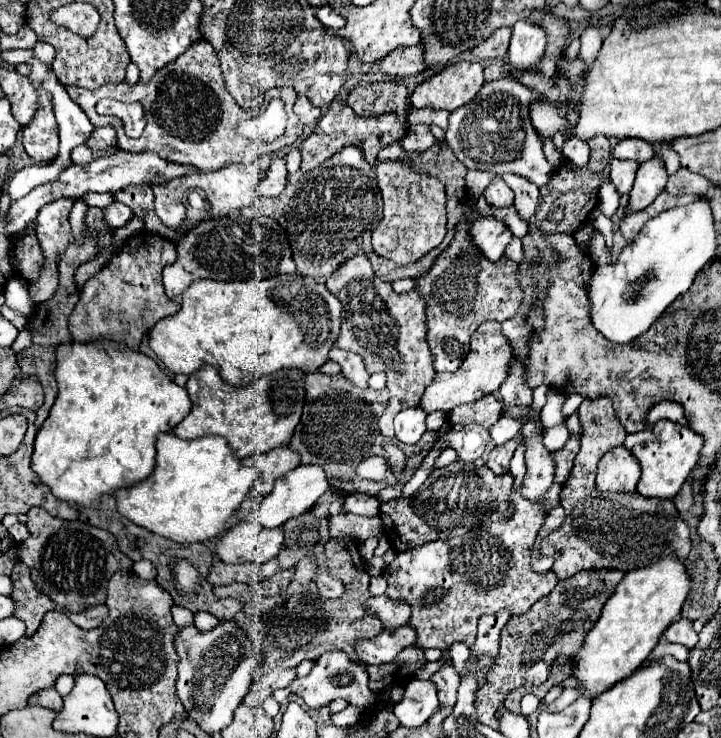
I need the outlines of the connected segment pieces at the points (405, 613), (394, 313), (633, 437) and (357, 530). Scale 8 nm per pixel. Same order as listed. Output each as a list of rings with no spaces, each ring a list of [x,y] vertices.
[[[374,596],[366,600],[366,610],[380,618],[384,628],[398,628],[408,624],[410,620],[410,606],[402,604],[398,600],[390,600],[386,596]]]
[[[362,253],[346,260],[328,280],[326,286],[342,302],[342,334],[336,342],[338,348],[356,352],[364,358],[368,372],[388,374],[388,408],[378,420],[380,432],[386,438],[394,438],[392,420],[398,408],[418,406],[424,388],[434,380],[432,356],[426,342],[426,302],[418,290],[396,294],[392,286],[374,276],[368,258]]]
[[[642,431],[634,434],[628,434],[624,441],[624,446],[628,449],[632,448],[636,444],[641,444],[643,441],[648,440],[651,433],[651,440],[654,438],[652,432],[650,431]]]
[[[340,512],[338,516],[330,518],[330,536],[332,538],[354,538],[354,540],[366,540],[374,534],[378,534],[382,528],[380,516],[376,518],[364,518],[356,516],[352,512]]]

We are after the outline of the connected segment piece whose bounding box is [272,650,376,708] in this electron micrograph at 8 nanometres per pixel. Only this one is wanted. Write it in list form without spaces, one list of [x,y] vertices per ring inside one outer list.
[[[340,650],[322,654],[316,660],[316,664],[314,664],[314,668],[312,668],[312,672],[308,676],[298,678],[286,688],[276,690],[272,696],[278,703],[282,703],[292,693],[298,694],[306,702],[306,706],[310,706],[310,708],[328,706],[336,698],[342,698],[348,704],[362,706],[362,708],[368,708],[370,704],[376,702],[376,694],[370,692],[370,688],[368,688],[368,672],[366,672],[366,668],[362,664],[352,662],[348,658],[348,654],[340,652]]]

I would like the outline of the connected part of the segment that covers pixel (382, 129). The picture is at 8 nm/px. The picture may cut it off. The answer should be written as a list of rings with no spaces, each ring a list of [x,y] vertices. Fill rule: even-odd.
[[[334,102],[330,104],[330,108],[324,112],[324,116],[318,120],[314,132],[298,146],[300,154],[302,154],[302,166],[300,170],[302,172],[308,172],[308,170],[314,170],[316,166],[320,166],[324,160],[328,160],[330,156],[334,156],[340,148],[344,146],[362,146],[364,148],[364,156],[366,156],[366,162],[368,164],[374,164],[376,166],[376,156],[382,148],[394,144],[394,142],[400,142],[402,138],[406,136],[406,128],[404,124],[396,118],[396,114],[382,114],[378,118],[364,118],[364,116],[358,116],[348,104],[344,102]]]

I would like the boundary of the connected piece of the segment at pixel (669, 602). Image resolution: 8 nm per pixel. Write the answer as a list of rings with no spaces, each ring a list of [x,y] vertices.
[[[668,556],[648,568],[628,572],[618,584],[614,596],[610,596],[610,600],[604,604],[602,616],[586,634],[582,648],[572,658],[572,670],[576,670],[578,688],[564,688],[562,694],[552,704],[548,704],[548,710],[564,710],[580,696],[596,698],[598,694],[638,670],[658,644],[660,634],[670,626],[676,616],[680,616],[682,604],[686,602],[690,588],[692,578],[686,566],[676,556]]]

